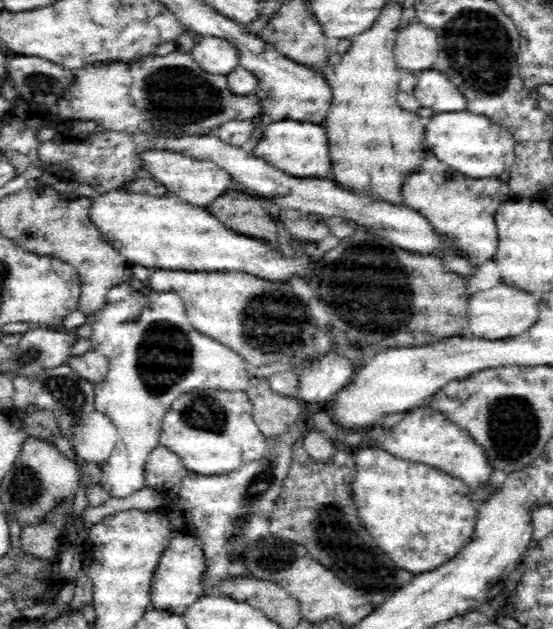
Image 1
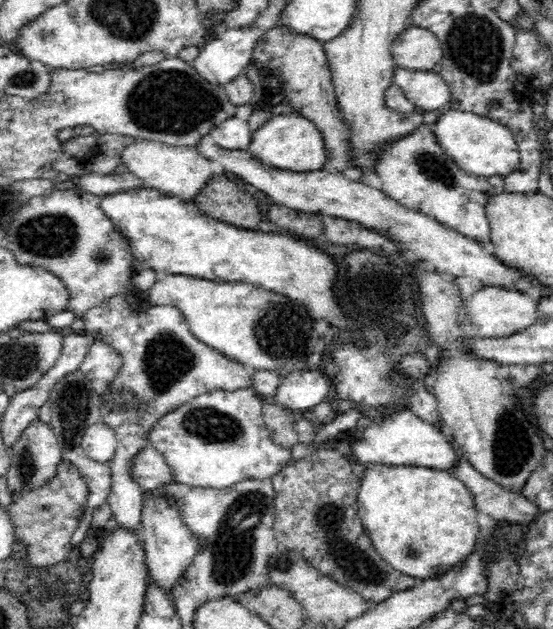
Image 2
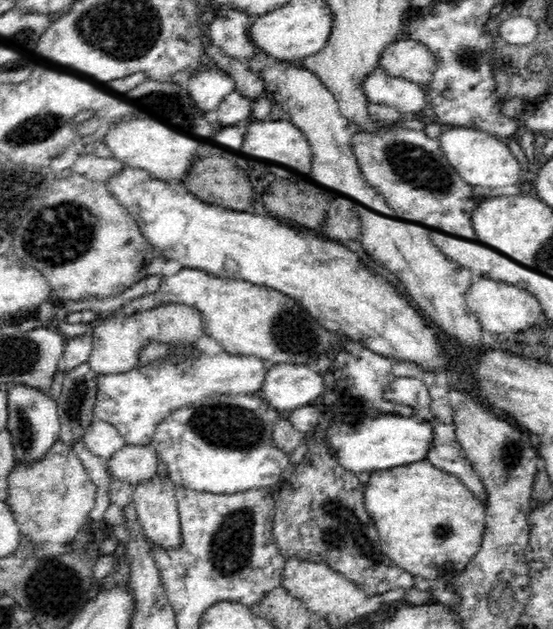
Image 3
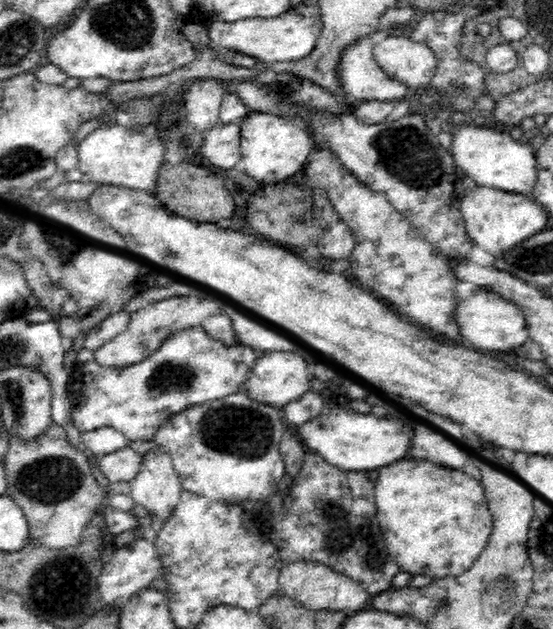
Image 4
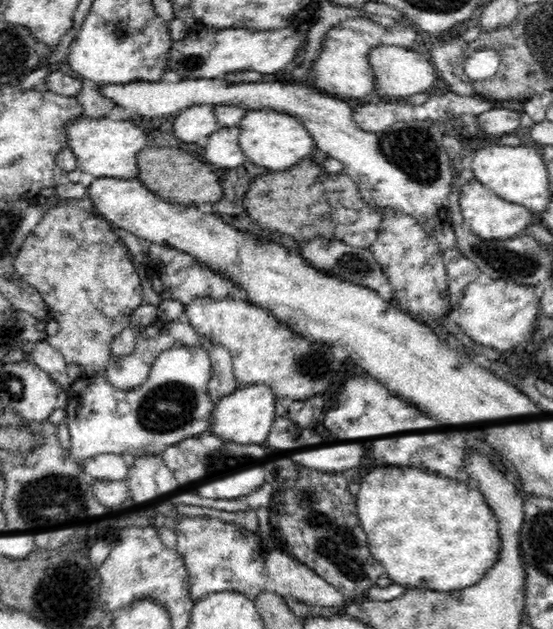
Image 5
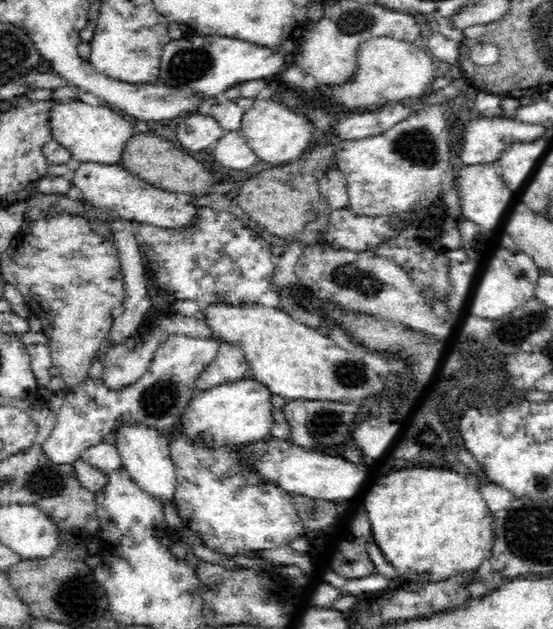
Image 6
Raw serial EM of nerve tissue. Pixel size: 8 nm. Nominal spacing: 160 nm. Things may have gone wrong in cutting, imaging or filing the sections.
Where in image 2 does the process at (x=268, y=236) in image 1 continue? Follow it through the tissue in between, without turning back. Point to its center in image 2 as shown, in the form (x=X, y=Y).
(x=223, y=199)

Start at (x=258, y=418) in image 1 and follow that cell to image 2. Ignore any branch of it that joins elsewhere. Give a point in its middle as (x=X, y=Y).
(x=281, y=424)

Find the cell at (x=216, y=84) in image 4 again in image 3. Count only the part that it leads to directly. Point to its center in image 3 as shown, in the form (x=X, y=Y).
(x=209, y=87)

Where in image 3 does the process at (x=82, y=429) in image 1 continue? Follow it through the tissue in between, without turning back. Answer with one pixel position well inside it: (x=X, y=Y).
(x=106, y=441)

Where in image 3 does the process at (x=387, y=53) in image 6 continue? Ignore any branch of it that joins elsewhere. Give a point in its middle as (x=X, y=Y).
(x=407, y=60)

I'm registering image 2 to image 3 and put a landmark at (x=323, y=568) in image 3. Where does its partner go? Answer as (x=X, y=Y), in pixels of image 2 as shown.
(x=320, y=574)

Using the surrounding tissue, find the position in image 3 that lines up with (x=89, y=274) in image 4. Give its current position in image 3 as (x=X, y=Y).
(x=84, y=283)

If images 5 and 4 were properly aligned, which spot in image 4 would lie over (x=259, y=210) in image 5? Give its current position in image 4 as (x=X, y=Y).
(x=252, y=219)

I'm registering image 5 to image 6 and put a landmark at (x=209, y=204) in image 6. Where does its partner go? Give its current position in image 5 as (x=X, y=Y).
(x=202, y=205)

